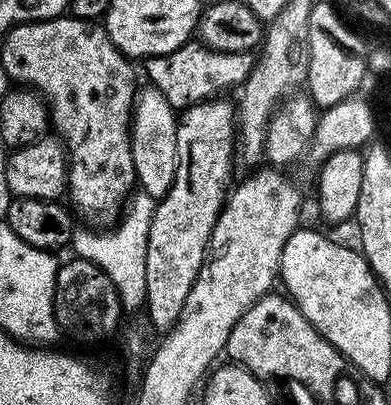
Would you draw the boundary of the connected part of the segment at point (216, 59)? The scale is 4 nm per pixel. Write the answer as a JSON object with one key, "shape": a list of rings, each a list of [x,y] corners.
{"shape":[[[189,41],[174,49],[174,53],[159,55],[143,64],[147,82],[158,89],[175,109],[192,107],[223,96],[223,91],[239,88],[252,71],[254,59],[242,52],[213,51],[201,41]]]}

